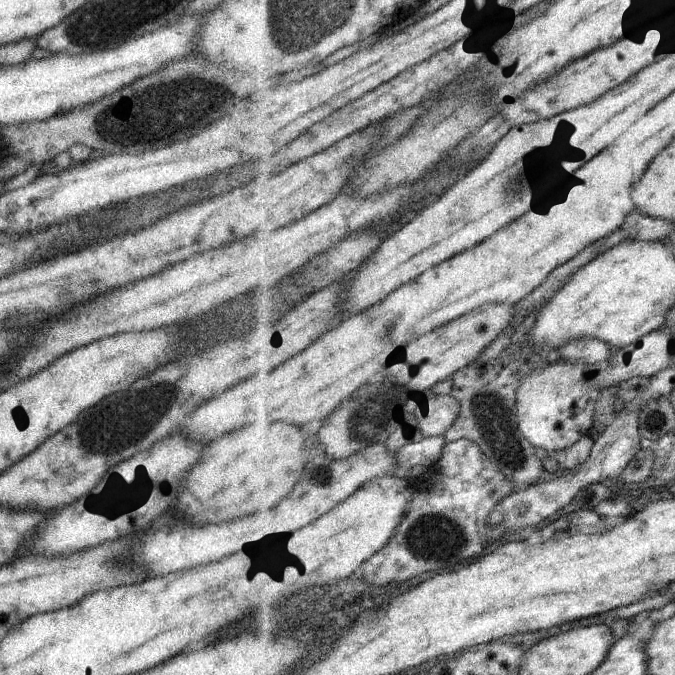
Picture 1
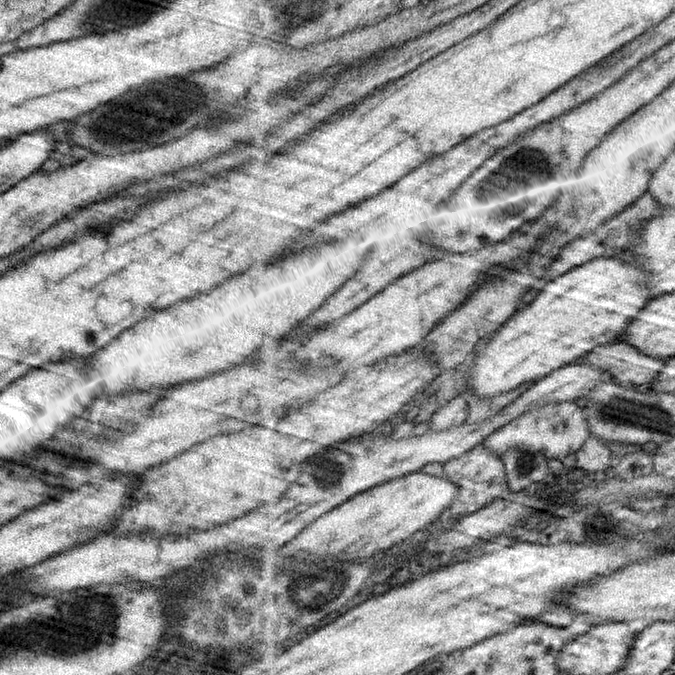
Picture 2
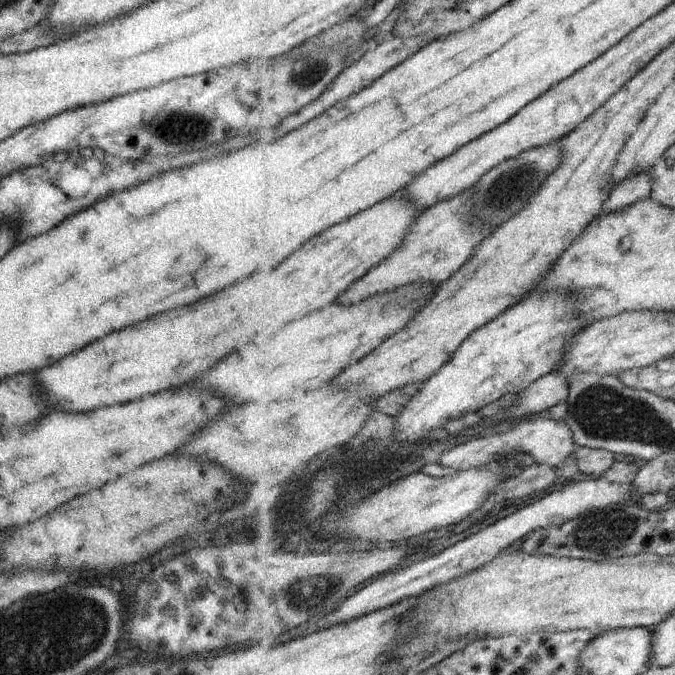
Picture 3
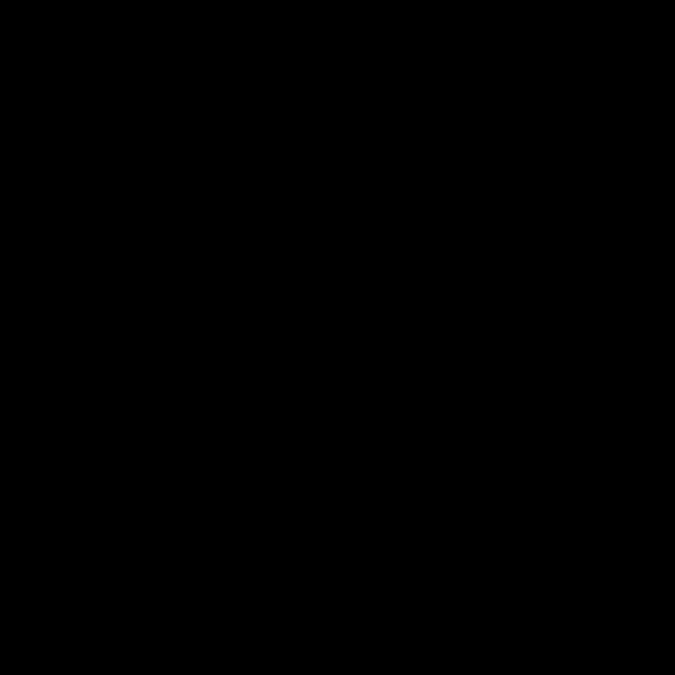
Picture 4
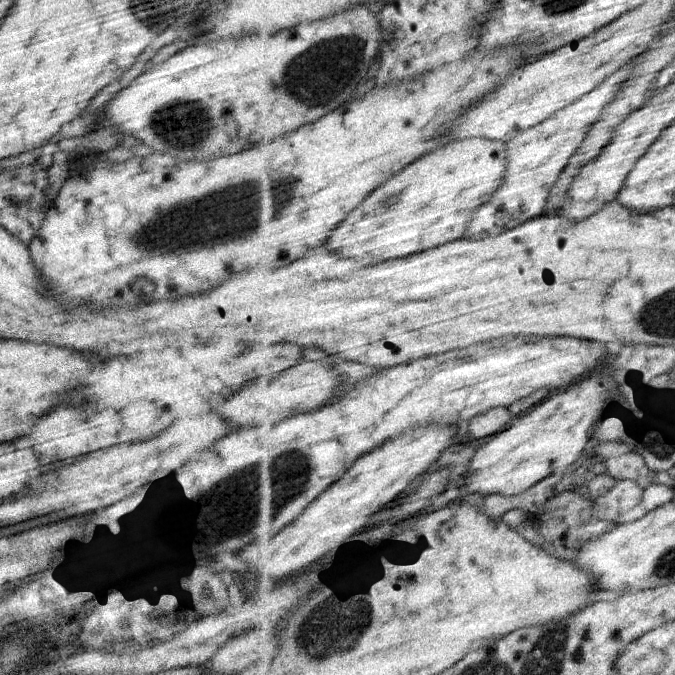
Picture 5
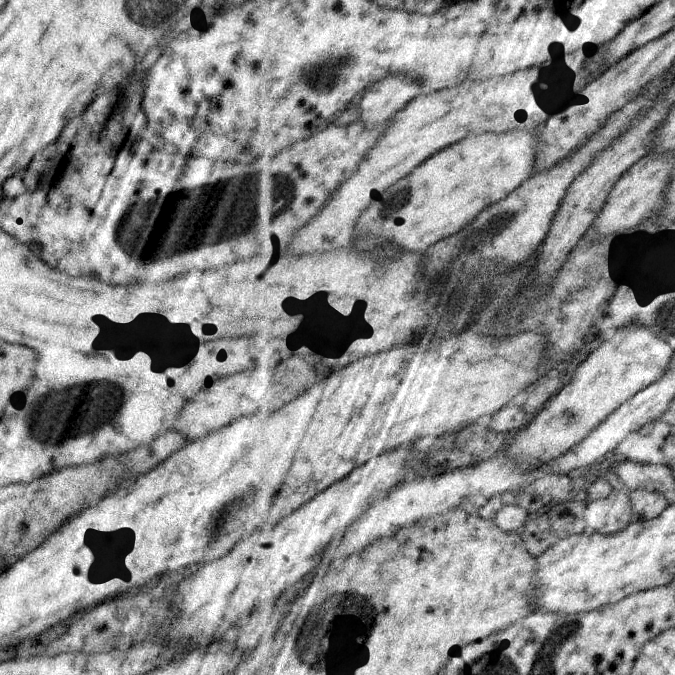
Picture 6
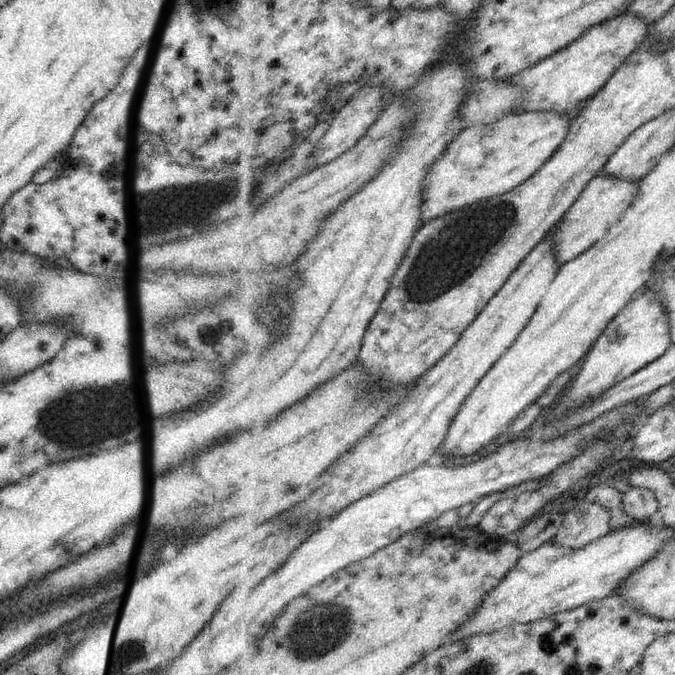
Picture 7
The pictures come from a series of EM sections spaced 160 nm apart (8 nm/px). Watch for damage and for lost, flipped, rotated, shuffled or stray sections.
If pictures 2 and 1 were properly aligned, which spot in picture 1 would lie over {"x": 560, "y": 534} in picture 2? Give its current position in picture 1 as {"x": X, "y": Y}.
{"x": 554, "y": 537}

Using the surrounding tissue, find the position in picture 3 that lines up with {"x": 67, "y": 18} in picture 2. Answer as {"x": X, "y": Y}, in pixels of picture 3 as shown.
{"x": 73, "y": 15}

